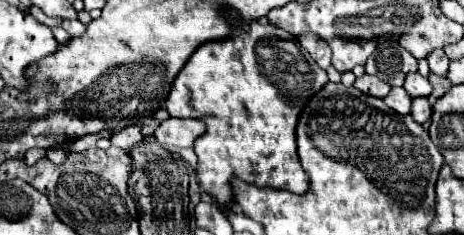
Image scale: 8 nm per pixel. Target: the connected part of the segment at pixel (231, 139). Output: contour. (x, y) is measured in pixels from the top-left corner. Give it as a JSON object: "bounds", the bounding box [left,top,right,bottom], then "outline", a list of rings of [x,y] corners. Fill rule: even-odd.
{"bounds":[167,24,329,212],"outline":[[[251,24],[251,32],[245,32],[245,36],[233,36],[233,40],[215,40],[213,44],[203,44],[201,48],[197,48],[197,52],[193,52],[193,56],[187,60],[185,68],[179,72],[177,80],[173,82],[173,88],[169,92],[167,98],[167,110],[173,118],[197,118],[203,120],[207,124],[207,134],[201,136],[195,144],[195,154],[199,158],[197,162],[197,182],[203,186],[203,192],[209,194],[213,198],[213,202],[217,204],[217,208],[221,212],[231,210],[233,206],[233,188],[231,182],[233,178],[239,178],[243,182],[249,182],[253,186],[269,186],[269,188],[277,188],[277,190],[289,190],[295,194],[305,194],[309,190],[309,176],[303,170],[299,156],[297,156],[297,136],[295,136],[295,128],[297,128],[297,120],[305,108],[305,104],[329,82],[325,70],[321,70],[315,60],[309,56],[309,52],[297,42],[297,38],[289,32],[285,32],[283,28],[275,28],[273,24]]]}

